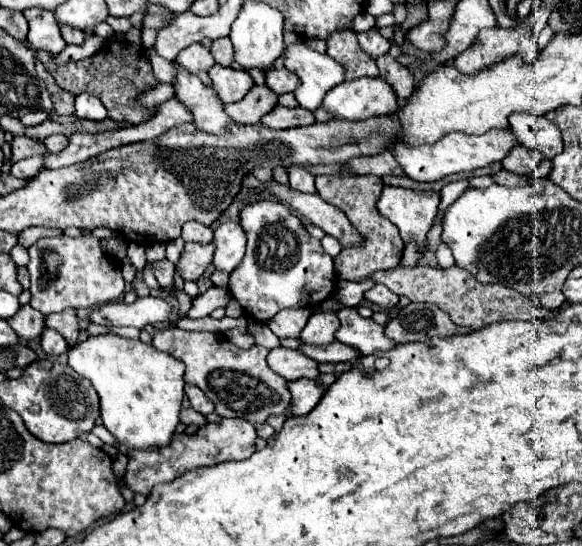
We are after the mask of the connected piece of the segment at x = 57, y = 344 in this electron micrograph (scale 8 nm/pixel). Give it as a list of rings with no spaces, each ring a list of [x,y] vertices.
[[[44,330],[44,334],[40,336],[40,346],[48,356],[58,356],[62,352],[68,352],[68,344],[64,338],[60,338],[60,334],[56,330]]]

